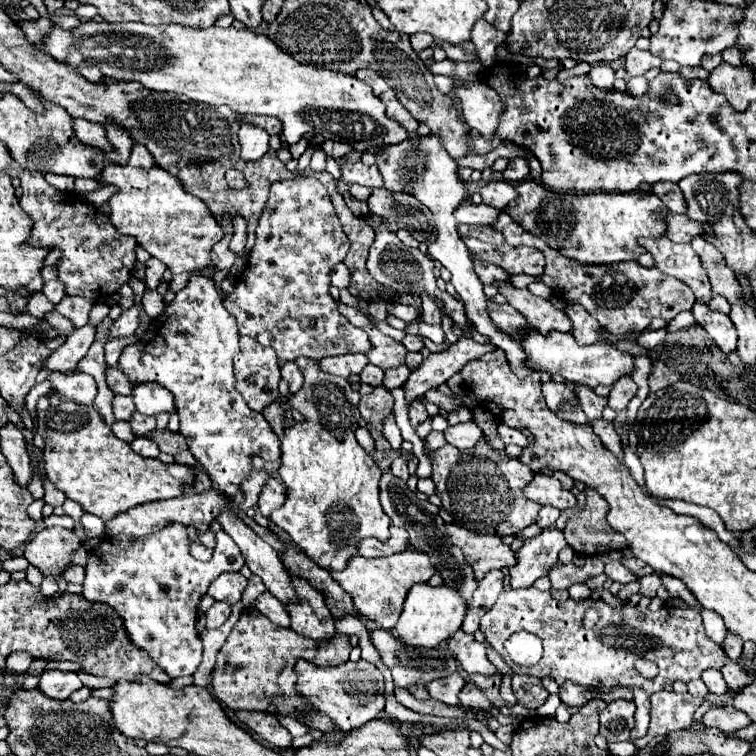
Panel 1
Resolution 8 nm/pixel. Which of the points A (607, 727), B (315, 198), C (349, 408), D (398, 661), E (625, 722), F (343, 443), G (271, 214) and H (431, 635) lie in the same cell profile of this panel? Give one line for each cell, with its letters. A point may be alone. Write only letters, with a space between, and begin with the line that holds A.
A E
B G
C F
D
H

